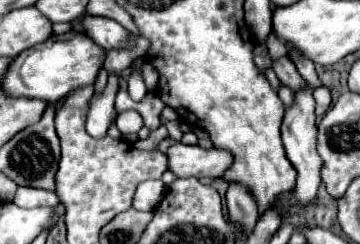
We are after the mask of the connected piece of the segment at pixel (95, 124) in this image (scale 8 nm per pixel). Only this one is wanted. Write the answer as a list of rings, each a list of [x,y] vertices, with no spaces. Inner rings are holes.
[[[111,75],[107,81],[107,87],[101,95],[95,95],[91,99],[91,107],[89,107],[89,115],[87,115],[87,133],[95,139],[105,137],[109,123],[115,117],[115,95],[117,95],[119,83],[117,83],[117,75]]]

